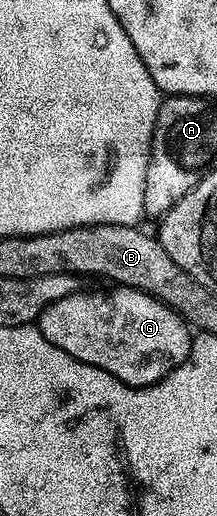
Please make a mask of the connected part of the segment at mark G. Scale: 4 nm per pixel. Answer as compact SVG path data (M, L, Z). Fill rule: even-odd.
M111 287L111 292L85 292L79 290L52 302L40 313L36 326L52 346L60 346L72 358L88 362L100 370L108 370L120 382L133 388L147 388L149 384L164 379L173 368L180 366L188 358L192 339L191 325L178 312L167 307L161 300L135 288Z

